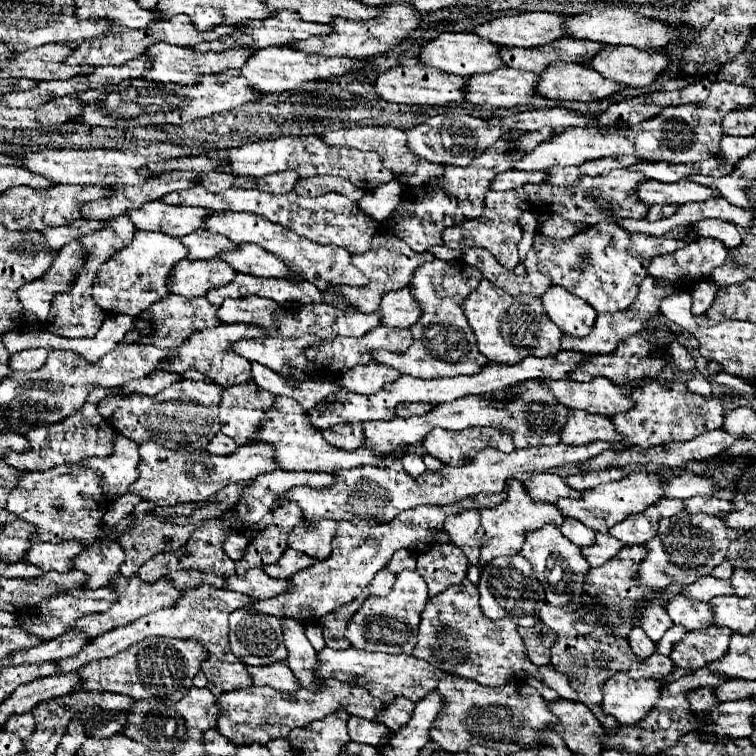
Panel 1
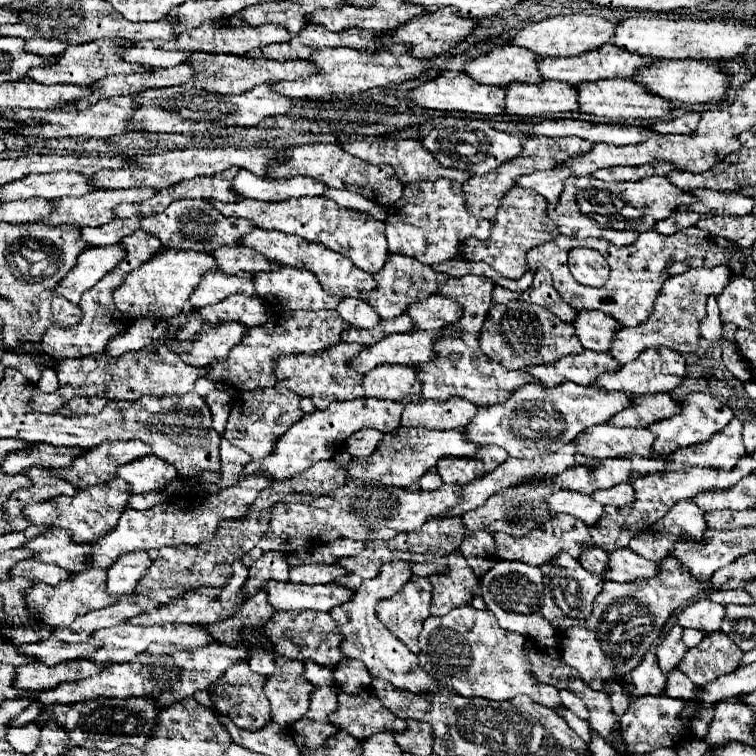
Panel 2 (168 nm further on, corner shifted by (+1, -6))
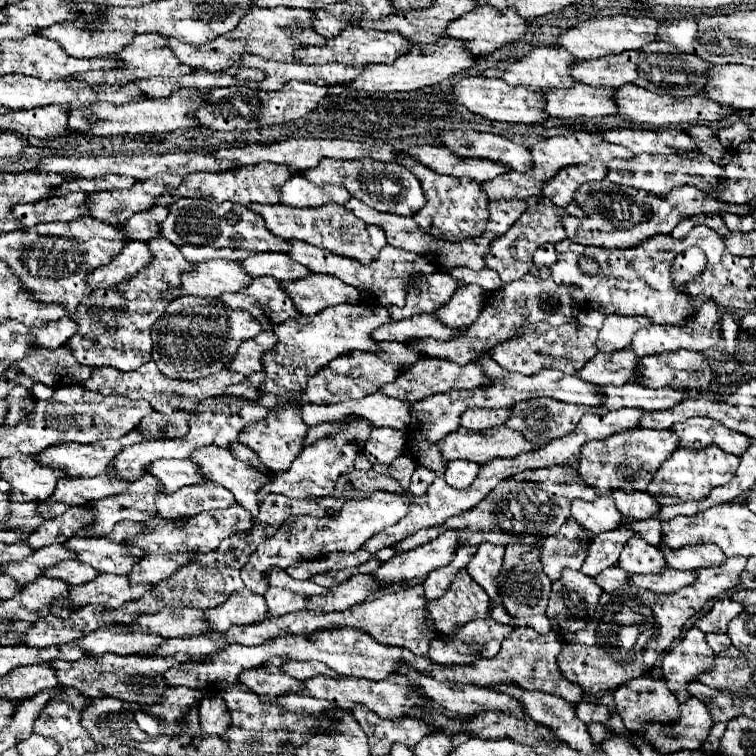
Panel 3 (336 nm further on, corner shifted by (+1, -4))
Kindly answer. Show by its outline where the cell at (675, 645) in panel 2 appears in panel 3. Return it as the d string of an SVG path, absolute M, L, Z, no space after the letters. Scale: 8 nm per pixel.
M692 627L686 631L684 639L680 639L672 651L664 655L662 669L666 675L668 689L676 695L680 703L688 701L692 697L688 693L688 685L698 681L698 675L712 669L716 653L708 647L706 635Z

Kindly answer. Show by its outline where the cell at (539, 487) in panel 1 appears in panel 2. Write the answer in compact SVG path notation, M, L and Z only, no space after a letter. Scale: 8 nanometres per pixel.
M554 491L546 499L550 513L568 513L582 519L586 525L594 525L602 513L602 505L578 491Z

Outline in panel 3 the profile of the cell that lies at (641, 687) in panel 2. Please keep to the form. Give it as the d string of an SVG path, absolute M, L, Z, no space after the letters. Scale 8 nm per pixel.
M650 675L632 679L626 685L622 685L620 689L616 689L614 703L616 703L618 715L622 717L626 729L632 733L640 733L640 729L648 729L648 725L652 725L652 721L660 721L662 725L672 725L672 721L676 721L676 717L680 717L680 703L676 701L676 697L670 693L670 689L666 687L664 681L656 681Z

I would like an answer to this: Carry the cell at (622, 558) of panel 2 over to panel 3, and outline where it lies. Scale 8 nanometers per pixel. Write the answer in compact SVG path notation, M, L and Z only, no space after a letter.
M666 569L660 575L630 575L630 583L634 587L652 591L652 593L674 593L682 587L688 587L696 581L694 571L674 571Z

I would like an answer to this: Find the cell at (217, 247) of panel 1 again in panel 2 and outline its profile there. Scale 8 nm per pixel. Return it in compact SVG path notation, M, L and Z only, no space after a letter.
M220 247L220 251L212 251L212 257L218 263L218 271L222 273L238 273L238 271L268 271L274 269L276 263L268 261L262 253L248 247Z

